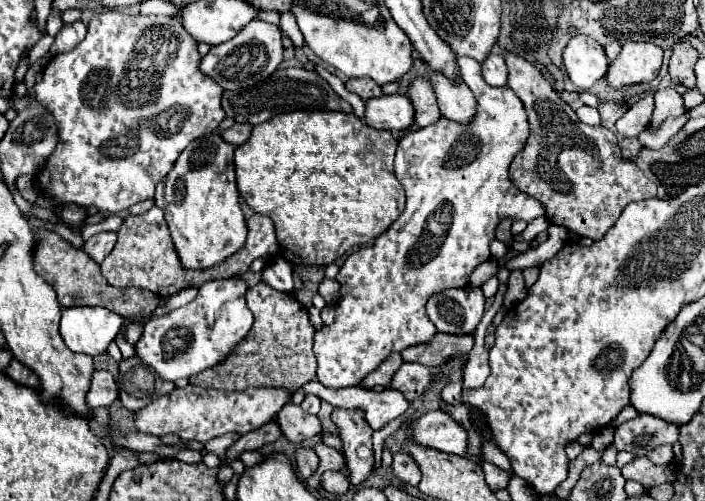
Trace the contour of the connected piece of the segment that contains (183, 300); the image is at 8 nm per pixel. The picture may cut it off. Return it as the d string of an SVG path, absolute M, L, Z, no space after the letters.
M189 287L189 289L179 291L179 293L175 293L173 297L167 299L167 305L165 305L165 307L157 307L157 311L155 311L151 317L159 317L159 315L169 313L169 311L175 309L175 307L187 305L187 303L191 303L191 299L195 299L195 295L197 295L197 289L195 289L195 287Z

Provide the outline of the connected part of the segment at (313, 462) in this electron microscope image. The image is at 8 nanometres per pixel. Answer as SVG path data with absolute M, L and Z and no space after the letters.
M299 447L295 451L295 459L297 459L297 471L303 479L309 479L309 475L315 473L319 467L319 459L311 447Z

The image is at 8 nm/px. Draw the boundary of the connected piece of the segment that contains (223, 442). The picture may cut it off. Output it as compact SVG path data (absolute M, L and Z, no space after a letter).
M229 433L229 435L223 435L223 437L211 439L211 441L205 443L205 451L207 451L207 453L215 453L217 457L221 457L221 455L225 453L225 449L227 449L237 437L239 437L239 435L235 435L235 433L231 435L231 433Z

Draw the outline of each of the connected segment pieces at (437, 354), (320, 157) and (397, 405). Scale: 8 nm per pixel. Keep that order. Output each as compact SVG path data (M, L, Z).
M437 333L429 343L409 347L401 351L403 361L417 361L427 367L439 369L443 363L459 353L469 353L473 347L473 335L445 335Z
M293 111L293 113L281 113L277 117L271 117L269 121L253 127L251 137L237 145L235 149L235 173L237 173L237 189L241 193L241 197L245 199L245 203L261 215L269 215L275 223L275 233L279 237L279 245L281 245L281 255L289 261L289 263L301 263L301 265L327 265L333 263L339 255L343 255L345 251L349 251L353 245L365 245L369 241L373 241L375 237L379 237L403 211L405 207L405 193L401 183L397 181L395 173L393 173L393 157L395 157L395 149L397 149L397 139L393 137L391 131L377 131L369 125L365 125L359 117L355 117L353 113L337 113L337 111Z
M319 381L303 385L305 393L313 393L333 407L359 409L371 429L381 429L395 417L401 417L409 409L409 401L397 389L373 391L365 387L352 386L343 389L323 387Z

